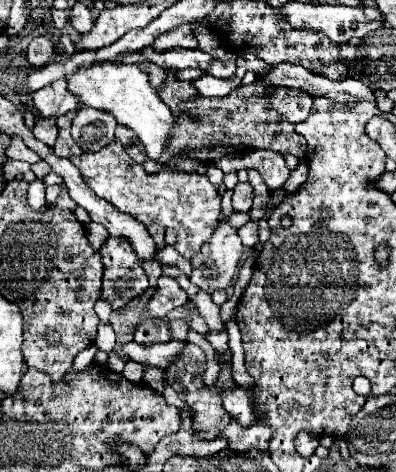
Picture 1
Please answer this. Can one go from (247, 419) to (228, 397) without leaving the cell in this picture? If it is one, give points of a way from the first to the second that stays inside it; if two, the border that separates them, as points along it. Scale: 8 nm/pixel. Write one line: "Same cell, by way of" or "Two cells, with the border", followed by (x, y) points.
Same cell, by way of (246, 412)

